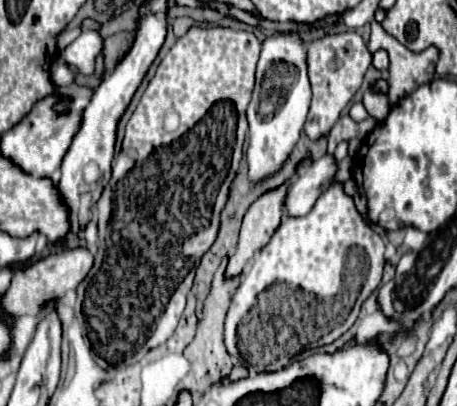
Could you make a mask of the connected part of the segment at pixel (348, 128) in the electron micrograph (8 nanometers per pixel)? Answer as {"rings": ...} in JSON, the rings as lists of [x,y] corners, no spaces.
{"rings":[[[349,115],[341,117],[335,127],[331,129],[331,135],[329,135],[329,153],[335,151],[337,143],[347,139],[365,139],[365,135],[369,135],[369,131],[373,131],[373,127],[377,125],[377,121],[373,117],[367,117],[365,121],[353,121]]]}

